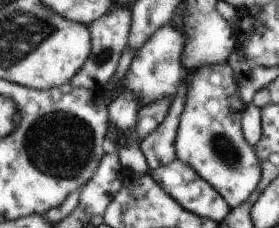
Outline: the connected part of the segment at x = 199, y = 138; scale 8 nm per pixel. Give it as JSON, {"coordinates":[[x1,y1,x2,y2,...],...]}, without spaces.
{"coordinates":[[226,61,226,63,218,65,218,69,206,69,206,73,198,73,198,77,194,77,194,93,190,93,190,83,192,81,188,82,186,117,181,115,182,137,178,137,177,159,193,166,202,178,205,178,214,189,217,189,231,207,238,207,238,205,244,204,254,189,258,187,262,177,262,169,260,169,260,161,254,151,255,146,250,145,244,134,241,121,246,103,240,99,234,69,230,67,229,61]]}

